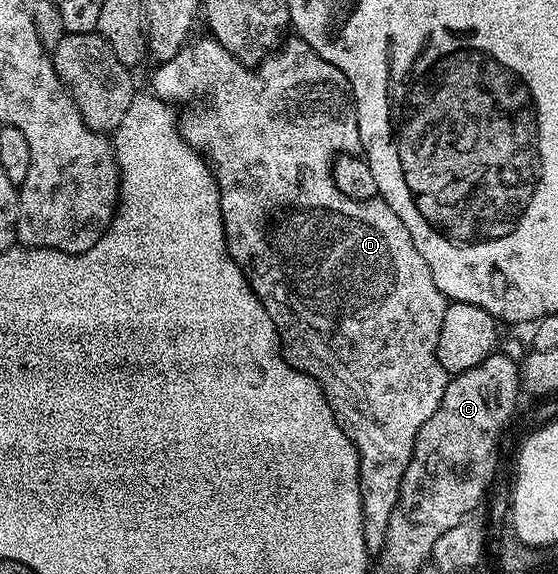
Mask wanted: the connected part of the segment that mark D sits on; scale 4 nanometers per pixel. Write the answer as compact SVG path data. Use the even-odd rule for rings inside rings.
M205 37L206 39L198 39L191 42L189 45L182 46L174 56L163 63L157 64L153 69L154 76L151 77L150 83L152 86L153 94L157 95L158 98L169 101L171 104L179 105L178 103L186 103L190 98L193 97L197 91L202 91L202 95L206 98L206 107L202 103L198 103L195 107L190 107L186 112L181 112L180 118L178 119L178 132L182 135L182 140L193 147L195 151L201 153L209 162L212 164L213 170L217 172L218 176L216 179L218 185L218 196L220 197L220 209L222 210L222 225L226 231L226 247L230 250L230 256L238 262L238 266L242 268L242 271L246 275L246 280L250 282L250 290L256 293L256 297L264 305L264 309L268 309L268 317L272 317L274 322L274 329L276 332L276 338L280 344L281 350L284 352L287 359L294 364L298 370L302 371L306 375L310 375L316 380L322 387L323 393L326 394L326 400L328 405L332 409L332 413L336 417L336 421L340 425L342 432L354 442L354 448L358 450L358 476L360 477L360 497L362 498L362 524L364 525L364 541L366 542L367 552L377 553L381 551L384 541L386 540L386 534L388 533L388 521L392 517L392 509L396 505L398 500L398 490L400 489L401 479L404 477L405 470L408 467L409 459L413 455L413 447L416 445L417 434L420 433L421 426L424 425L432 413L436 411L436 407L440 405L440 399L444 394L446 382L448 376L444 365L440 365L440 361L436 357L436 341L440 337L440 321L444 321L444 313L448 306L448 300L445 295L440 293L440 289L436 289L436 281L432 281L432 273L428 269L428 265L424 261L424 257L420 257L420 249L416 249L416 245L412 241L412 237L408 233L408 229L404 229L404 223L400 217L396 216L396 213L392 212L391 207L384 202L380 197L369 199L368 201L352 201L350 198L344 196L340 189L336 189L334 182L331 179L331 169L333 167L333 156L335 153L338 155L356 155L362 151L362 142L360 141L360 125L358 124L358 111L354 107L354 94L350 88L350 82L348 77L344 77L344 73L340 73L340 69L336 69L336 65L332 65L328 61L324 61L324 57L320 57L320 53L316 53L316 49L312 49L312 45L308 45L303 39L297 37L290 37L281 44L280 49L275 50L266 56L265 59L255 68L247 67L242 64L241 61L237 60L232 53L224 49L223 45L220 45L217 40L213 37Z

